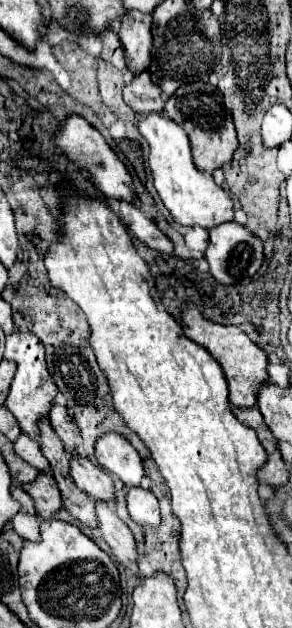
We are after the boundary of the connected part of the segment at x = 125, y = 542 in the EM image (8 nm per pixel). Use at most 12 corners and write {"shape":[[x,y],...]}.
{"shape":[[96,502],[100,526],[122,566],[140,578],[138,552],[130,528],[112,506]]}

